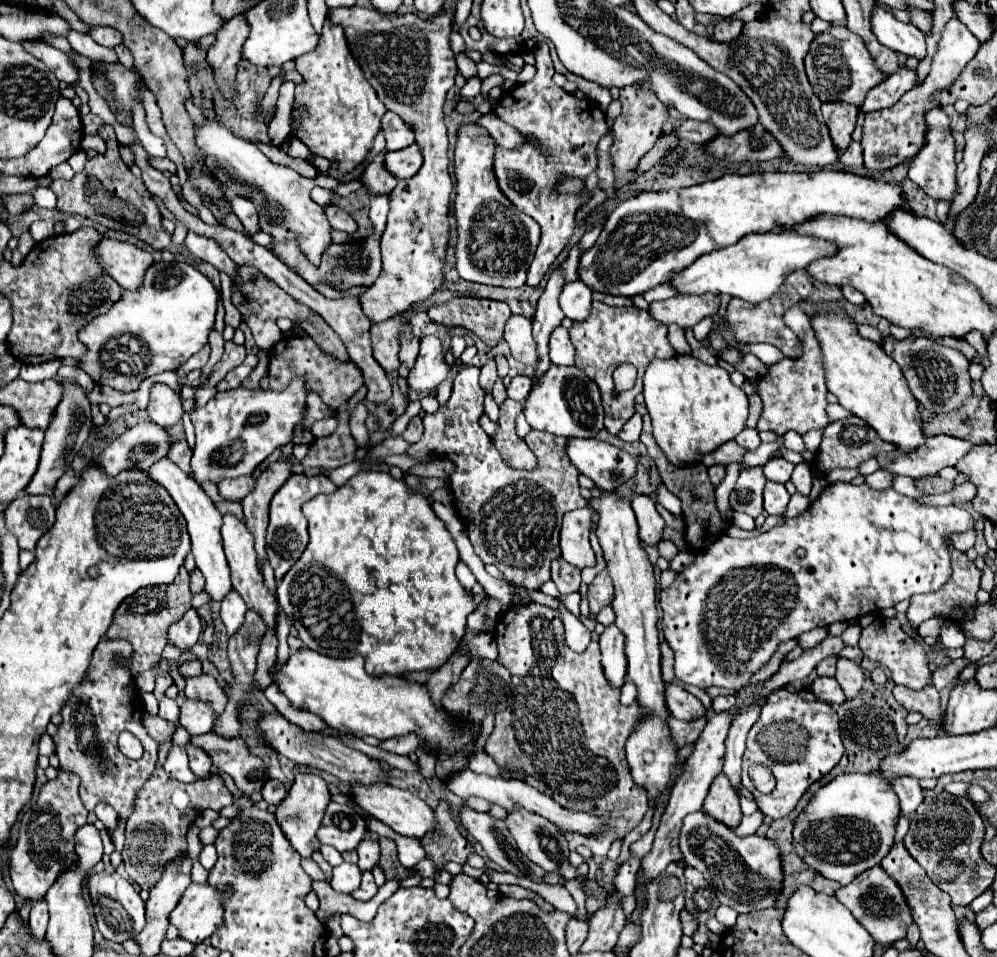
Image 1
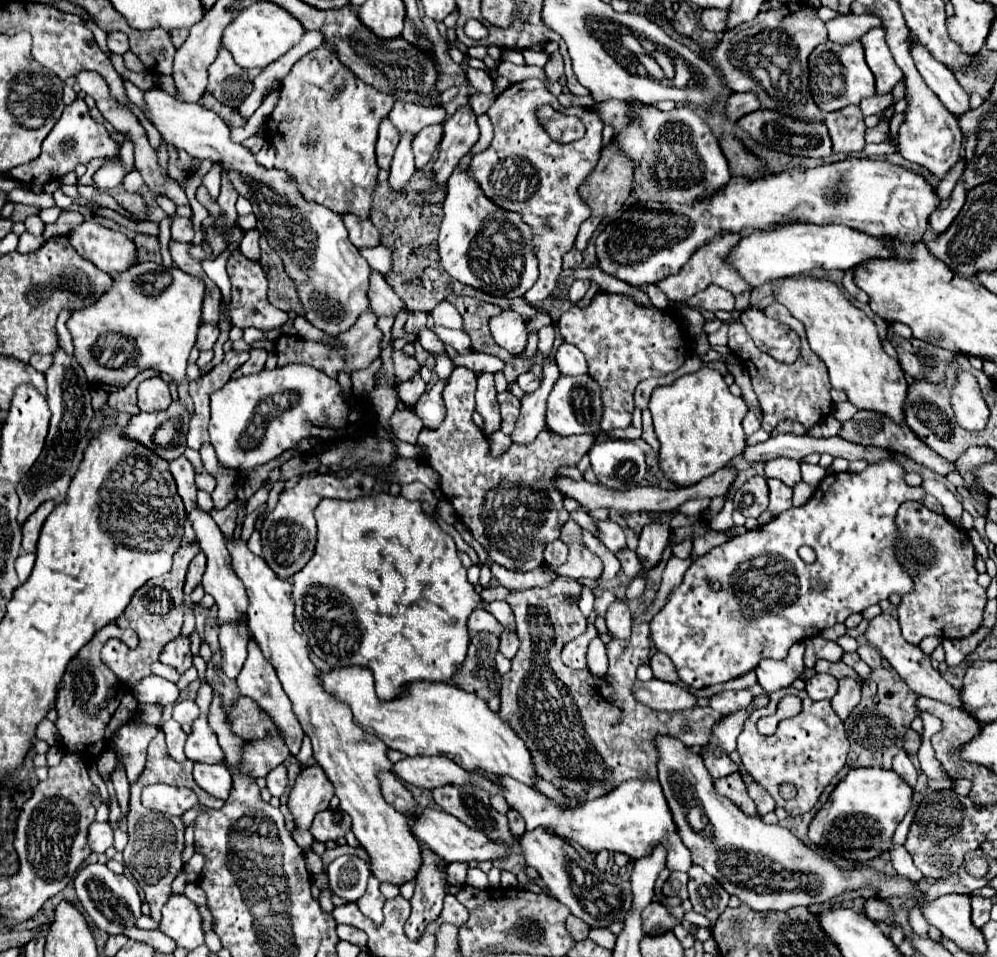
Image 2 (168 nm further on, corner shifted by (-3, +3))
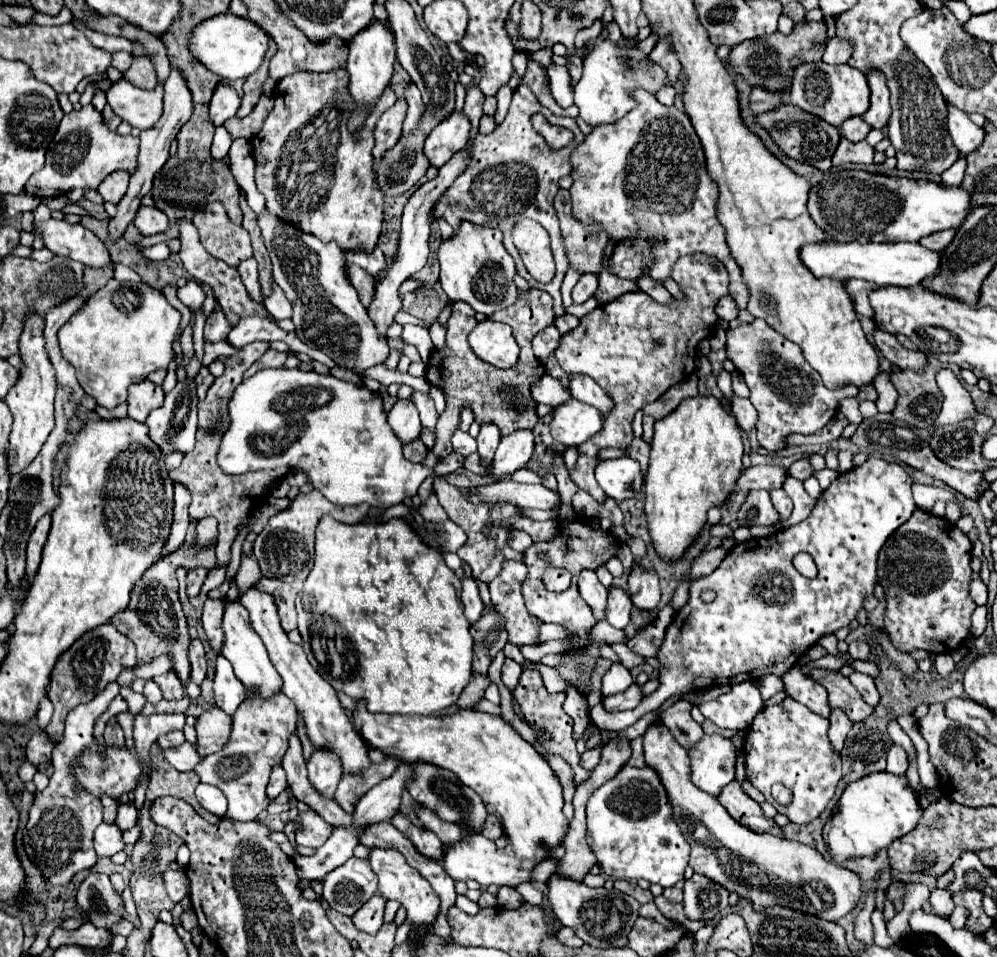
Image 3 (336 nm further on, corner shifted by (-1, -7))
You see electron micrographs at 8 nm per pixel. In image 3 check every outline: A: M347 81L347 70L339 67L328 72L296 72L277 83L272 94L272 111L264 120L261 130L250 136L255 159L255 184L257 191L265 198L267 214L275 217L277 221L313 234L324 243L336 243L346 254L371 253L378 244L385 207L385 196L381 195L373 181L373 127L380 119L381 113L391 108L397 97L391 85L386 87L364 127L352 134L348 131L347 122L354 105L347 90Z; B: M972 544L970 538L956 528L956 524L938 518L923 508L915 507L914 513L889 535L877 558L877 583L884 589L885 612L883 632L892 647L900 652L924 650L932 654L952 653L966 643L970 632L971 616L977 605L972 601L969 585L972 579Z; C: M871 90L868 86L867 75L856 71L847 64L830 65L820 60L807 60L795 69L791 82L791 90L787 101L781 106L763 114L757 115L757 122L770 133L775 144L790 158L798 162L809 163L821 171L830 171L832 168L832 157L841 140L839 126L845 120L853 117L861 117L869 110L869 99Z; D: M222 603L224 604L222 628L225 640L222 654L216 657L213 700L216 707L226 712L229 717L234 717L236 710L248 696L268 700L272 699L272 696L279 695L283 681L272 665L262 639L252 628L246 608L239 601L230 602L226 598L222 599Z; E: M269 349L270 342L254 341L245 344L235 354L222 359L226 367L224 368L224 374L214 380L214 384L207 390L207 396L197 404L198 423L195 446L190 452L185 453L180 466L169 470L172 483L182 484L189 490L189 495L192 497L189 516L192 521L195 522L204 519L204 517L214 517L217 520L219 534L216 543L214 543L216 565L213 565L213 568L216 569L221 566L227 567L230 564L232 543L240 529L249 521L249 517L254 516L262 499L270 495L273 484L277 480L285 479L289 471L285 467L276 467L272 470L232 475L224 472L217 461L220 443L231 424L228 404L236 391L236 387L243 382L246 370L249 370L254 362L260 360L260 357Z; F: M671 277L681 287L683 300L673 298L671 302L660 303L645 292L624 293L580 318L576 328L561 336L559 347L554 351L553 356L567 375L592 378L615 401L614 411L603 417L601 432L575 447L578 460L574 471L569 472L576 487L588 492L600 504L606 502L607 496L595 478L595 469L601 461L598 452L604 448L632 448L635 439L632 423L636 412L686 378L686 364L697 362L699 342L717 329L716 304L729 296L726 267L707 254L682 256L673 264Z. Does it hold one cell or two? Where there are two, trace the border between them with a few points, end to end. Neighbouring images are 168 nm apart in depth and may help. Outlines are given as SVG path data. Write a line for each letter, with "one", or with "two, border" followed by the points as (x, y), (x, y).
A: one
B: one
C: two, border (787, 101), (821, 117), (838, 128)
D: two, border (221, 655), (231, 664), (236, 678), (248, 695)
E: one
F: one

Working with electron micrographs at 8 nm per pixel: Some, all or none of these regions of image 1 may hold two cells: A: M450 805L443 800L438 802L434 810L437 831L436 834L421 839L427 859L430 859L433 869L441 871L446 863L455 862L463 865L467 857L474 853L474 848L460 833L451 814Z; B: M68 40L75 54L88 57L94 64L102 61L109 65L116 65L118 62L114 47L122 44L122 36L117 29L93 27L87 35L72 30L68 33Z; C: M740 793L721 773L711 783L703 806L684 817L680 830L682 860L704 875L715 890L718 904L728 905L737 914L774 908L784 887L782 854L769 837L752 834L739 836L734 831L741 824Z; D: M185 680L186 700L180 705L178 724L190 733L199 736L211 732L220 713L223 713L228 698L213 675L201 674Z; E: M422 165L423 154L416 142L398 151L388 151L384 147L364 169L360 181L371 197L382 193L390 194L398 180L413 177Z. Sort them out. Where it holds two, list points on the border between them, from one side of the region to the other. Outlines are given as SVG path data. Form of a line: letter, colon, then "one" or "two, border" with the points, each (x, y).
A: one
B: two, border (87, 34), (103, 47), (113, 49)
C: two, border (702, 807), (710, 816), (720, 820), (733, 830)
D: two, border (186, 699), (191, 698), (204, 702), (213, 711), (215, 720)
E: two, border (388, 151), (383, 157), (384, 166), (398, 179)

